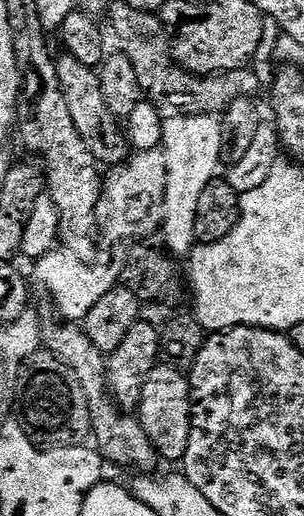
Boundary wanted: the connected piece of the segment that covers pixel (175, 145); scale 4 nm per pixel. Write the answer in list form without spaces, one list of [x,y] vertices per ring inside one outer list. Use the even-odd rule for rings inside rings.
[[[206,112],[191,113],[191,118],[169,118],[164,122],[164,153],[166,156],[166,198],[161,209],[162,222],[160,234],[166,237],[164,246],[171,255],[189,255],[196,245],[194,236],[194,221],[198,211],[198,201],[208,188],[208,184],[215,181],[218,164],[222,159],[222,124],[217,117],[211,116]]]

